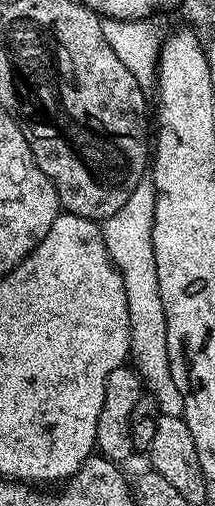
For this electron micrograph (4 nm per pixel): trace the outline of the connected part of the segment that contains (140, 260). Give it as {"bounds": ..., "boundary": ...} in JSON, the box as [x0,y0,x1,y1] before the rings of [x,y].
{"bounds":[103,179,184,415],"boundary":[[[144,179],[133,189],[125,204],[113,217],[104,220],[103,240],[115,267],[122,273],[126,304],[130,319],[130,360],[144,382],[146,390],[154,396],[160,414],[182,415],[184,398],[175,386],[168,365],[167,334],[165,333],[164,306],[157,289],[156,258],[153,257],[152,223],[155,212],[154,184]]]}

